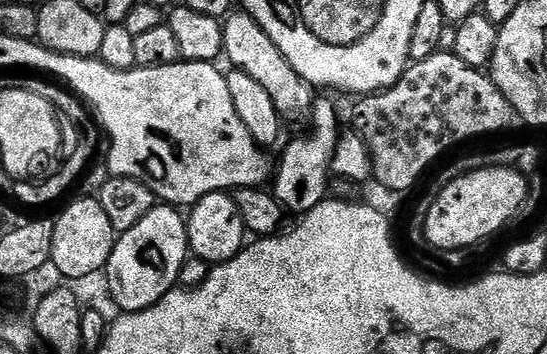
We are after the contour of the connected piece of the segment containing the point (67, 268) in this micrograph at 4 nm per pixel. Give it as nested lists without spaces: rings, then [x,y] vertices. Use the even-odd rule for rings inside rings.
[[[93,196],[74,201],[54,221],[52,235],[52,255],[50,265],[67,282],[81,279],[92,272],[105,270],[114,250],[116,234],[104,207]]]

